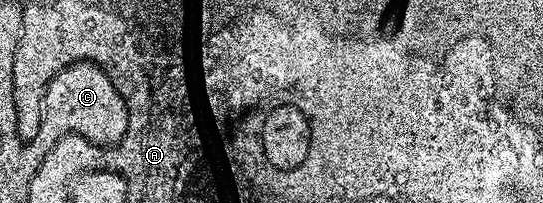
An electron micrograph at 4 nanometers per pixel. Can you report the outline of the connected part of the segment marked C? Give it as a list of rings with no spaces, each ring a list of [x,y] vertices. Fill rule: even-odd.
[[[78,61],[76,65],[65,67],[53,78],[43,91],[43,107],[39,128],[34,130],[34,140],[43,144],[44,150],[53,148],[63,137],[71,134],[83,136],[95,145],[104,147],[118,146],[119,140],[127,134],[127,104],[117,91],[114,80],[92,62]]]

